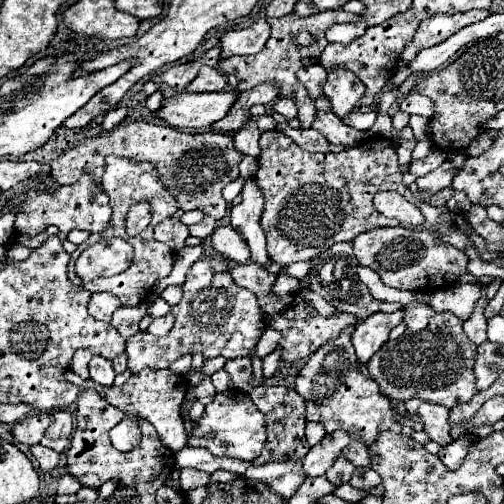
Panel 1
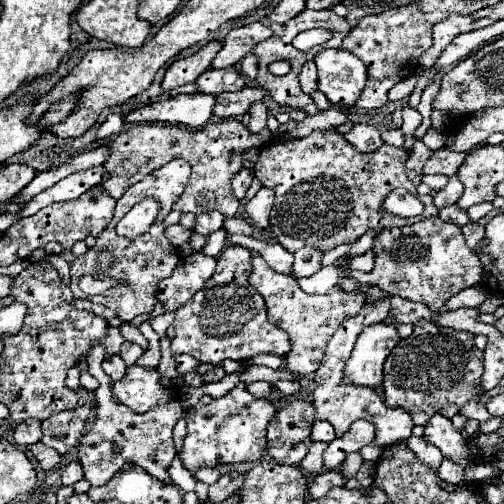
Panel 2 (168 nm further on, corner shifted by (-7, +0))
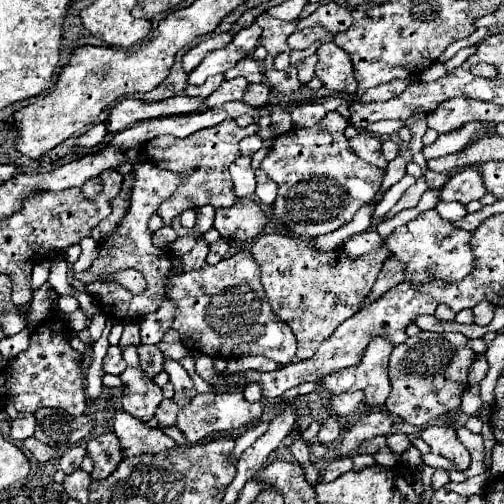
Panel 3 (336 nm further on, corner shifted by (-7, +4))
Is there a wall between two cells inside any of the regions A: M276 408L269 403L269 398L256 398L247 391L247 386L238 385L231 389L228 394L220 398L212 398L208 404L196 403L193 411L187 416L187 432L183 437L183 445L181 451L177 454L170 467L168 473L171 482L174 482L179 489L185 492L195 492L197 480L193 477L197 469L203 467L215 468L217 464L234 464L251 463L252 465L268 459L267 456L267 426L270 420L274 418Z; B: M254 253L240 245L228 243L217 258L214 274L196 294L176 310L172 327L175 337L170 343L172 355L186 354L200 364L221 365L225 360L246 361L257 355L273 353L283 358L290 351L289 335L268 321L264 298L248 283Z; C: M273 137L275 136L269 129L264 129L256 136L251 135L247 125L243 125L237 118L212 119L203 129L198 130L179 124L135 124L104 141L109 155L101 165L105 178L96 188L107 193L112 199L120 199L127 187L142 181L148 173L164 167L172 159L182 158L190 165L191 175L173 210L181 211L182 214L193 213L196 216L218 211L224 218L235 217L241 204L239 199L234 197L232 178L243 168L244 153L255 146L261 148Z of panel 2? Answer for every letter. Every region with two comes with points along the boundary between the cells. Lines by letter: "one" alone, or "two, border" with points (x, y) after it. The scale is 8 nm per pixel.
A: two, border (178, 456), (180, 463), (192, 474)
B: one
C: one

